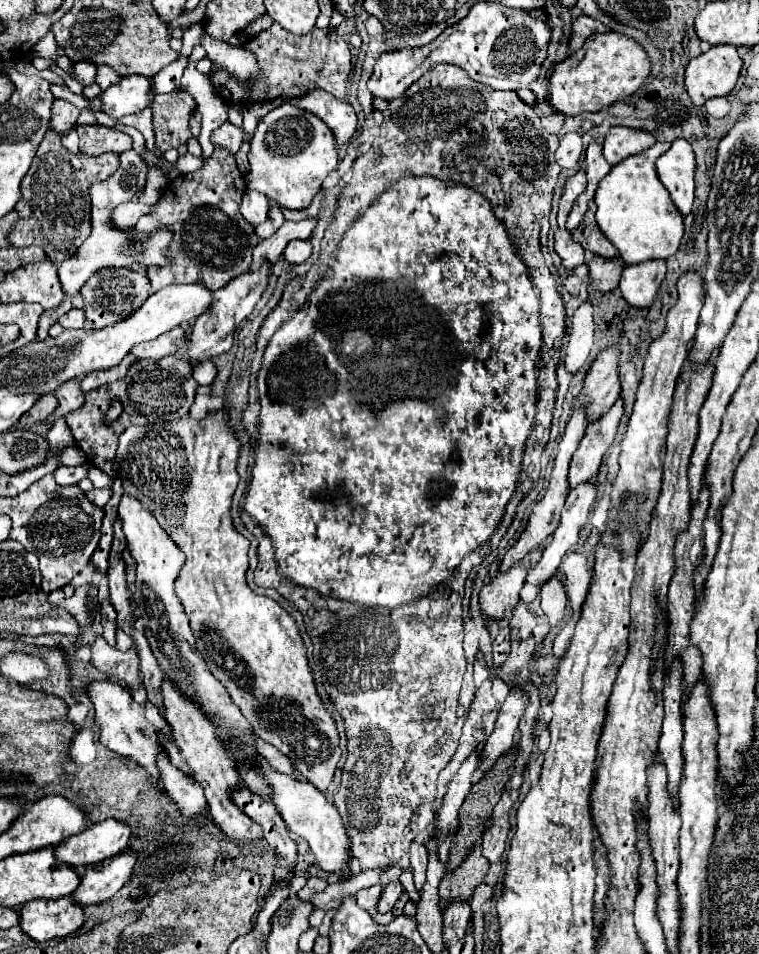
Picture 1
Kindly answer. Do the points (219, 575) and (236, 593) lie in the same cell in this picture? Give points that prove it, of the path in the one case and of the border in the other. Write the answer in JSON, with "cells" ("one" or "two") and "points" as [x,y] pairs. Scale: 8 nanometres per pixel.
{"cells":"one","points":[[231,584]]}

